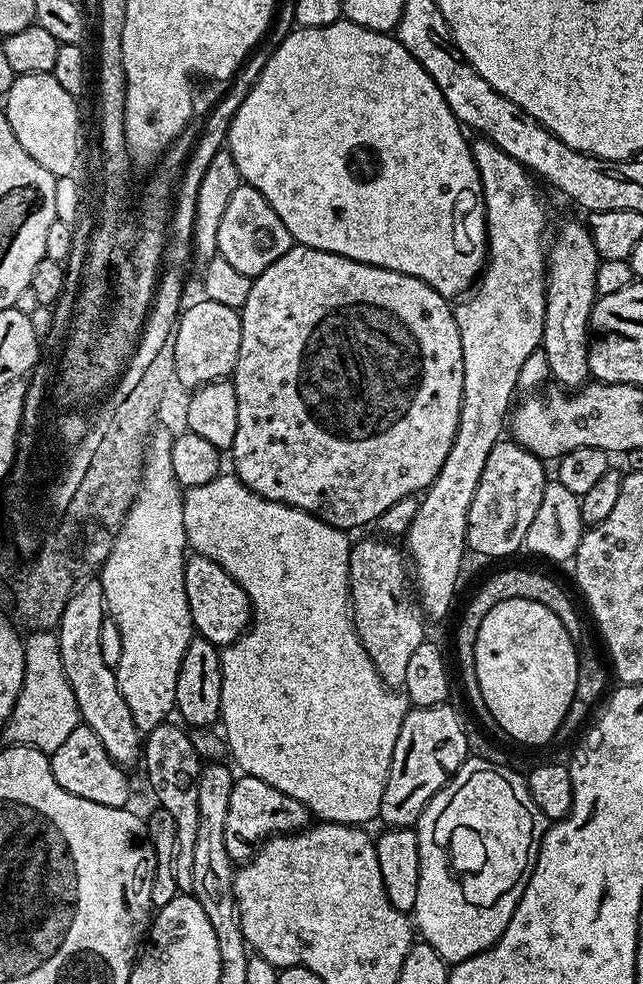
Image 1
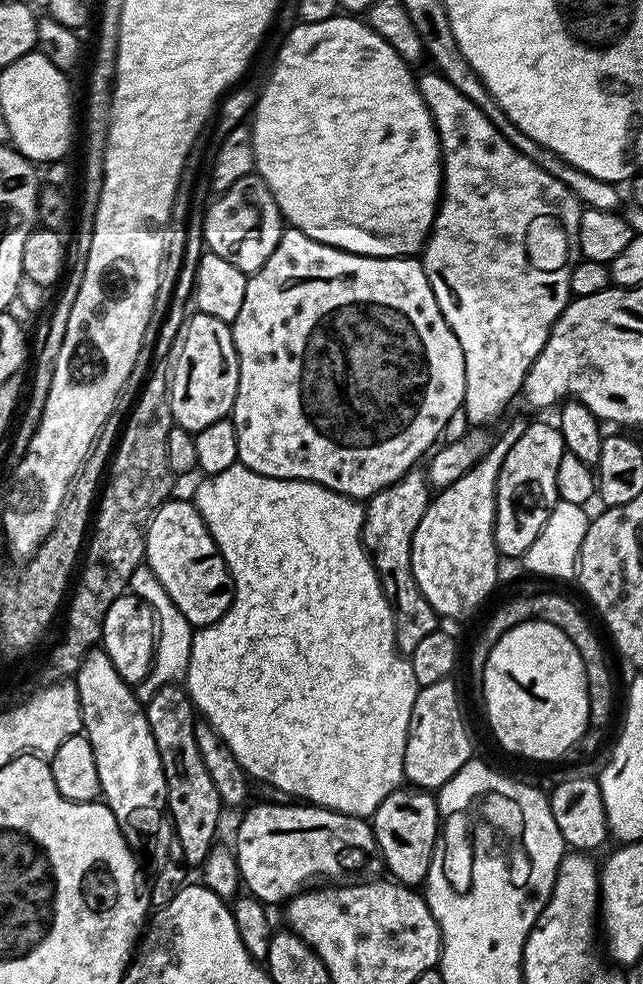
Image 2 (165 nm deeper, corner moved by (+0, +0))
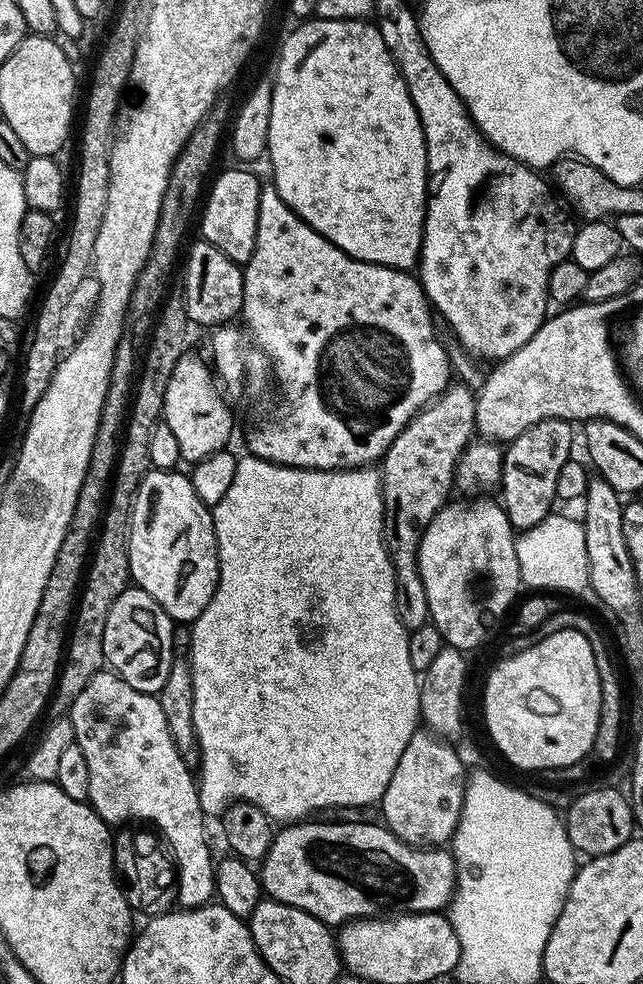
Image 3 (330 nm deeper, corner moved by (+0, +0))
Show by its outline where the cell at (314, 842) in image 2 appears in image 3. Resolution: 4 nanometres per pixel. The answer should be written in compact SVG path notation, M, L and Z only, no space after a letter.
M292 822L275 833L270 850L265 854L258 868L260 887L271 899L306 910L314 918L329 926L343 926L349 920L370 920L385 914L403 914L405 912L440 912L452 903L452 893L456 891L456 860L451 851L439 848L416 848L413 844L403 844L383 823L378 825L322 825L313 822Z

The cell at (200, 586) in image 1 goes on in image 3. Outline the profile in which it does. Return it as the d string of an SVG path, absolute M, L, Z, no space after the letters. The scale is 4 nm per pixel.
M149 470L136 488L128 517L128 561L130 580L135 587L146 590L173 622L194 622L210 606L220 577L220 559L212 509L194 494L194 486L180 470Z

